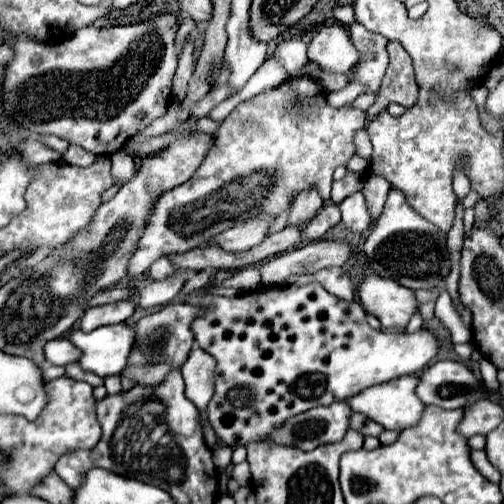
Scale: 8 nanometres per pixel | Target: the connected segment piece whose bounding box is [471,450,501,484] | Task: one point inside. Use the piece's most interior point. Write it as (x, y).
(478, 457)

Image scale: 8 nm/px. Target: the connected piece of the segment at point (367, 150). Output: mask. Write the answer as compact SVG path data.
M360 130L356 134L354 142L356 142L356 154L362 156L366 162L370 162L372 160L372 144L370 144L370 140L366 136L366 130Z

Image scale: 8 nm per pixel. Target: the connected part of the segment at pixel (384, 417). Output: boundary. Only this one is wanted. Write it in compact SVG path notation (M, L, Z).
M402 376L372 388L366 388L358 394L354 394L352 398L348 398L348 406L352 408L352 412L360 412L366 414L370 420L382 424L386 430L396 430L400 432L406 426L414 426L418 422L418 416L422 414L424 404L418 400L418 396L414 396L414 388L418 384L416 376Z

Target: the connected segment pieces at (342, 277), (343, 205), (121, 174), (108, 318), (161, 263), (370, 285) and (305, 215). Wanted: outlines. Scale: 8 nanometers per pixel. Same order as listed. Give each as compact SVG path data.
M328 268L314 276L296 276L288 280L288 284L308 284L308 282L320 282L332 296L340 300L346 300L346 302L354 300L354 286L344 268Z
M354 192L352 196L348 196L338 204L338 208L342 212L342 222L346 224L346 228L354 232L366 232L370 228L372 218L366 208L366 198L362 192Z
M124 150L114 152L110 158L112 158L112 176L114 176L114 180L116 182L128 182L136 172L134 160Z
M132 298L112 302L112 304L106 304L106 306L98 306L98 308L90 308L84 314L84 318L80 320L80 328L84 332L90 332L90 330L100 328L100 326L120 324L120 322L128 320L134 314L134 308L136 308L136 304L134 304Z
M166 256L158 258L158 260L150 266L150 270L148 270L148 274L150 274L152 280L162 280L164 276L170 276L170 274L174 274L174 272L176 272L176 268L168 262Z
M368 274L356 286L358 302L362 304L366 314L376 316L384 328L390 326L406 326L410 316L418 310L418 302L414 300L414 292L402 288L398 282L390 278L382 278L378 274Z
M308 188L308 190L300 192L296 196L296 200L294 200L288 224L290 226L302 226L302 224L306 224L306 220L310 220L322 208L322 204L324 204L324 200L320 198L320 194L318 194L316 188Z

